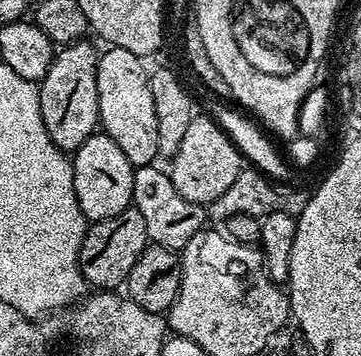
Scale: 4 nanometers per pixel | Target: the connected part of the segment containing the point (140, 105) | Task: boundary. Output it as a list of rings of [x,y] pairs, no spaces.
[[[109,47],[97,59],[97,98],[99,99],[100,128],[127,155],[134,167],[151,165],[158,160],[159,119],[155,119],[155,102],[151,100],[149,73],[146,62],[123,51],[123,47]]]

